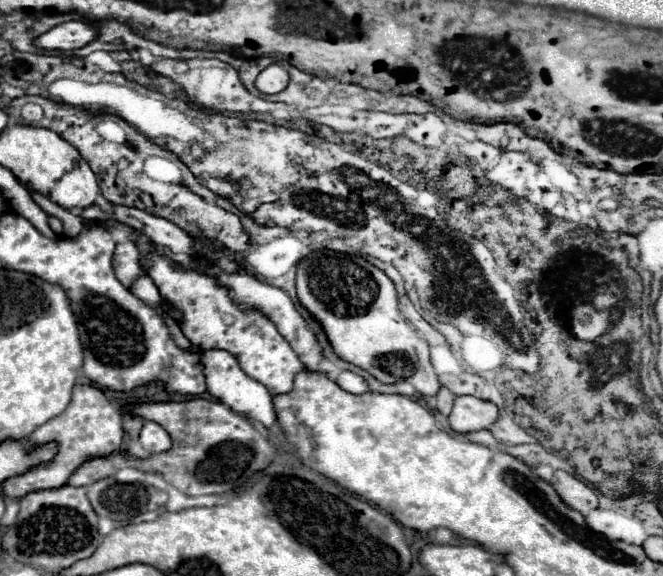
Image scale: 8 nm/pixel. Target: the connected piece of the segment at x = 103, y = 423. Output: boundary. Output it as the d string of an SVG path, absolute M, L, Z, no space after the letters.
M78 384L72 390L72 400L68 404L68 408L48 420L46 424L42 424L30 438L28 444L30 446L38 446L50 440L56 440L60 444L58 456L44 466L38 466L34 470L30 470L28 474L10 478L6 482L2 482L4 494L10 498L22 498L28 492L36 492L36 490L48 490L48 488L60 488L66 484L66 480L70 478L70 474L82 464L82 460L90 454L110 454L114 450L120 448L122 444L122 436L124 436L124 428L122 428L122 414L120 410L108 402L108 398L104 396L104 392L92 384Z

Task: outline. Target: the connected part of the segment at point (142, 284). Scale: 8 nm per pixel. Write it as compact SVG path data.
M140 276L138 280L134 280L134 284L130 286L130 292L134 292L140 300L144 300L148 306L160 310L160 302L162 302L162 296L156 288L156 284L150 280L150 276Z

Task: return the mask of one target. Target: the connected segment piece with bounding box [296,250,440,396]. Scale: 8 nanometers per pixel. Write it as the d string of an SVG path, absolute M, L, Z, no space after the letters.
M320 250L312 252L298 264L296 274L296 292L302 306L322 324L334 352L358 368L372 374L376 380L392 384L398 380L406 380L412 384L422 396L436 396L440 382L438 376L430 364L430 354L426 348L426 342L416 336L416 332L410 328L406 320L402 320L398 312L398 298L394 290L394 282L376 266L366 262L362 256L352 256L344 252L332 252L332 250Z

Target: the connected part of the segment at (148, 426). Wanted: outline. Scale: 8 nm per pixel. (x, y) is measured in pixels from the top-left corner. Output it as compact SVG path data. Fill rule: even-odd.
M144 422L138 440L148 450L148 454L166 452L166 450L172 448L172 440L170 440L168 432L160 424L156 424L156 422Z

